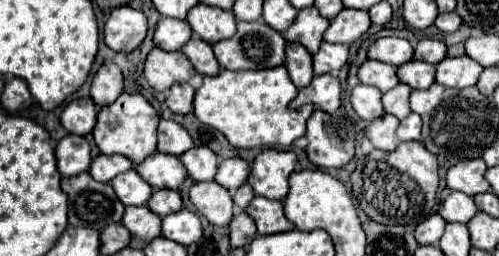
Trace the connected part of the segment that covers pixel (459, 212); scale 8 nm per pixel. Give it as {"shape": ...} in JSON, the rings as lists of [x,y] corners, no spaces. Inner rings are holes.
{"shape":[[[449,192],[439,206],[439,214],[441,214],[441,218],[445,218],[445,222],[463,222],[465,224],[477,214],[477,206],[475,206],[473,198],[467,194]]]}

